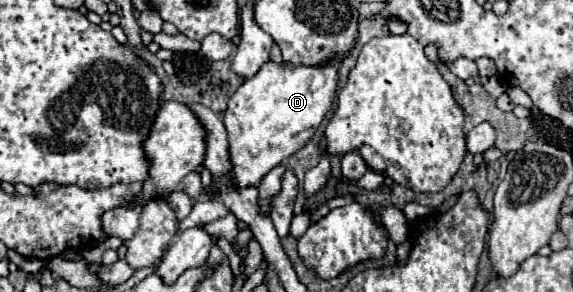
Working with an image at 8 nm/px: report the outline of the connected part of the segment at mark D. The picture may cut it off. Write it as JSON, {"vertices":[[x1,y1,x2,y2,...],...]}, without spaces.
{"vertices":[[332,57,330,61,326,61,326,65,290,65,290,63,274,63,270,59,262,65,262,69,258,69,254,77,246,79,238,87,238,91,230,97,228,109,224,113,224,125,230,141,230,161,234,167,232,181,236,187,258,185,258,181,270,169,274,169,274,165,280,165,310,141,310,137,316,133,326,113,332,109,338,85,338,69,340,69,340,57]]}

